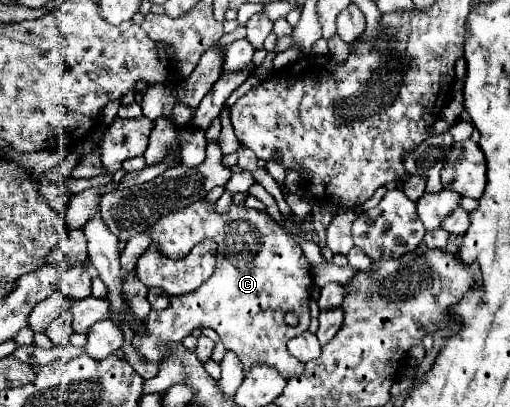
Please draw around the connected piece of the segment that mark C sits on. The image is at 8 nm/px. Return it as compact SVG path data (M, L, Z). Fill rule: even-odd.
M199 200L193 206L181 208L179 212L171 212L171 214L159 218L157 224L153 228L149 228L149 234L153 240L151 244L159 246L171 258L187 256L191 252L191 248L205 238L215 240L219 248L217 248L215 274L207 282L203 282L201 288L171 298L171 306L161 312L157 312L157 310L149 312L147 328L151 328L151 336L147 336L143 340L139 340L139 338L133 340L133 346L141 352L141 356L145 360L159 362L159 356L161 356L159 344L181 342L195 328L211 326L213 330L217 330L217 334L221 336L227 350L239 352L245 372L247 372L247 368L251 368L251 364L257 364L257 362L275 364L275 368L279 368L279 372L283 372L283 376L287 376L287 378L303 372L303 362L299 362L297 358L293 358L289 354L287 340L291 340L293 336L297 336L309 328L311 316L309 316L307 304L309 304L309 286L311 286L311 266L309 266L301 246L277 220L273 220L267 212L249 210L243 206L233 206L229 212L217 214L213 210L213 204ZM289 312L293 312L299 318L297 326L289 326L285 322L285 314L289 314Z

